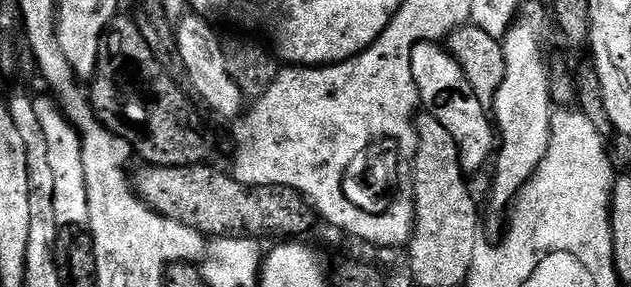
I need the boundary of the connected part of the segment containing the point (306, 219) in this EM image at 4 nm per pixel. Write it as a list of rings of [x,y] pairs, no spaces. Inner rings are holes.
[[[141,164],[131,174],[131,181],[138,198],[157,214],[175,220],[184,226],[195,228],[198,232],[213,238],[277,238],[273,240],[297,240],[313,226],[315,213],[309,202],[297,191],[283,187],[257,187],[240,183],[232,173],[212,170],[209,164],[190,164],[185,166],[156,166]]]

